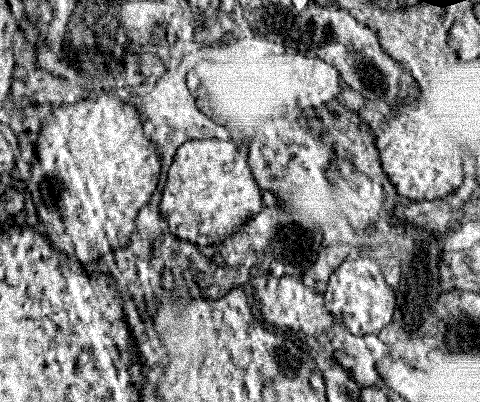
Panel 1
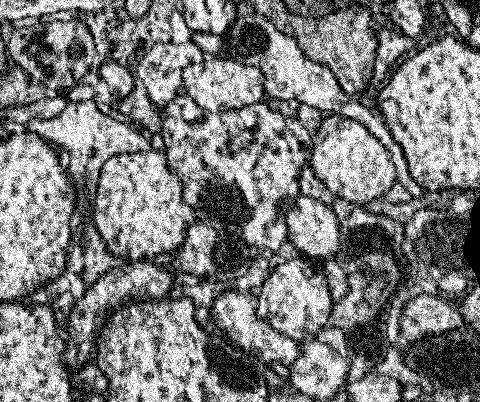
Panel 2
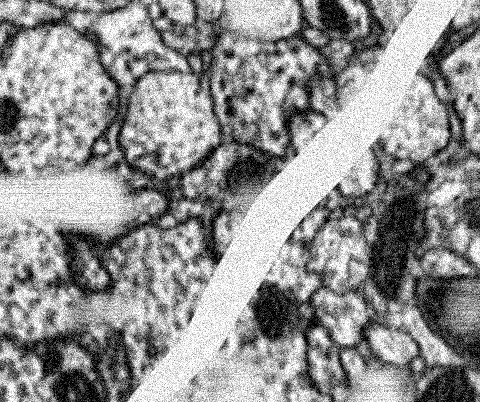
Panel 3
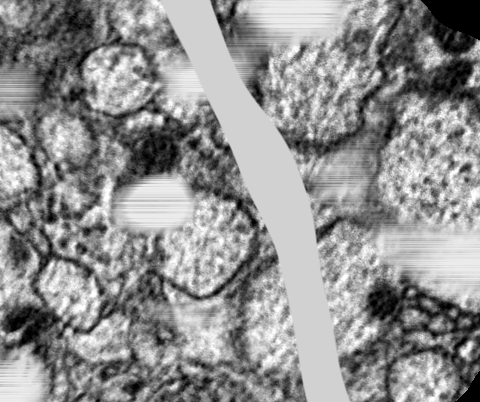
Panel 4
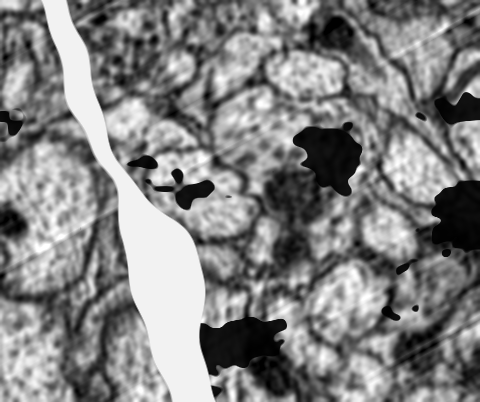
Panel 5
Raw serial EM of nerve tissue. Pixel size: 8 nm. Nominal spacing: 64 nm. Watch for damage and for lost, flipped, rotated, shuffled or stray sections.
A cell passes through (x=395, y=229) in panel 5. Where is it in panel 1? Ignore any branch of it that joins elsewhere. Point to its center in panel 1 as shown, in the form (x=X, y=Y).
(x=359, y=199)

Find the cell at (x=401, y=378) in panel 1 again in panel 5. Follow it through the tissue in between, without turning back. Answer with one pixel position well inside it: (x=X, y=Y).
(x=427, y=401)

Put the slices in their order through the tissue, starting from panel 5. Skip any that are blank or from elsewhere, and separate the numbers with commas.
5, 2, 4, 3, 1

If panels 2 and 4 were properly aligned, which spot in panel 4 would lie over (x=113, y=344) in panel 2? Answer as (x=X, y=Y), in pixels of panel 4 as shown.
(x=342, y=126)

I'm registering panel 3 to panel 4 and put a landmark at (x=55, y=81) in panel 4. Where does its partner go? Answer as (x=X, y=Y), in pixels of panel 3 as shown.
(x=385, y=226)

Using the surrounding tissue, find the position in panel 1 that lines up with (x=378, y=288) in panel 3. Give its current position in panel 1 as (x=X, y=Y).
(x=404, y=332)

